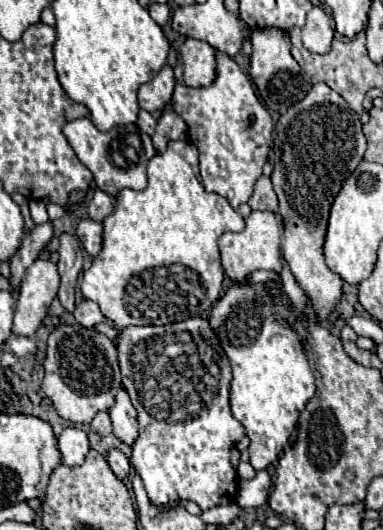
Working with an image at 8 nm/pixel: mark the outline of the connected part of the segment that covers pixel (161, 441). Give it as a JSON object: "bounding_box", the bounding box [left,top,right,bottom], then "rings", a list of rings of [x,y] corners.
{"bounding_box":[117,318,245,510],"rings":[[[189,318],[183,322],[167,324],[167,326],[127,326],[121,330],[121,336],[117,340],[119,350],[119,366],[123,374],[123,386],[131,396],[131,402],[139,414],[139,438],[131,446],[131,464],[141,474],[145,490],[149,500],[155,502],[167,502],[167,500],[193,500],[201,510],[209,510],[213,506],[221,504],[233,504],[237,494],[237,472],[231,464],[231,448],[245,436],[245,428],[239,420],[233,418],[229,410],[229,384],[231,384],[231,366],[227,362],[227,356],[223,354],[223,348],[219,346],[219,340],[215,338],[215,332],[209,328],[209,322],[205,318]]]}

